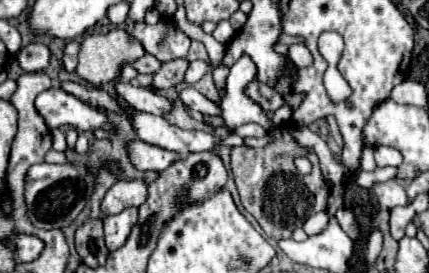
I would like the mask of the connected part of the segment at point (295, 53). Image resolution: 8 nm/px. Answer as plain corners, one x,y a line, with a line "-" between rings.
292,44
292,46
288,48
288,58
290,58
298,68
306,68
306,66
310,66
310,62
312,62
310,52
308,52
308,48
306,48
304,44

